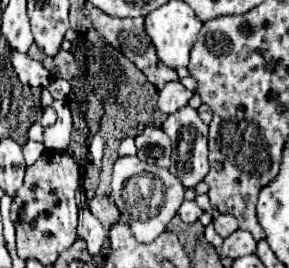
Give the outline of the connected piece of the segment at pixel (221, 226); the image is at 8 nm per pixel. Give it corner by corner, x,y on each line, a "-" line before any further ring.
219,214
219,216
215,218
215,230
217,230
217,234
219,234
221,238
231,236
237,228
239,228
239,226
237,226
237,220
235,220
235,216
231,216
231,214

